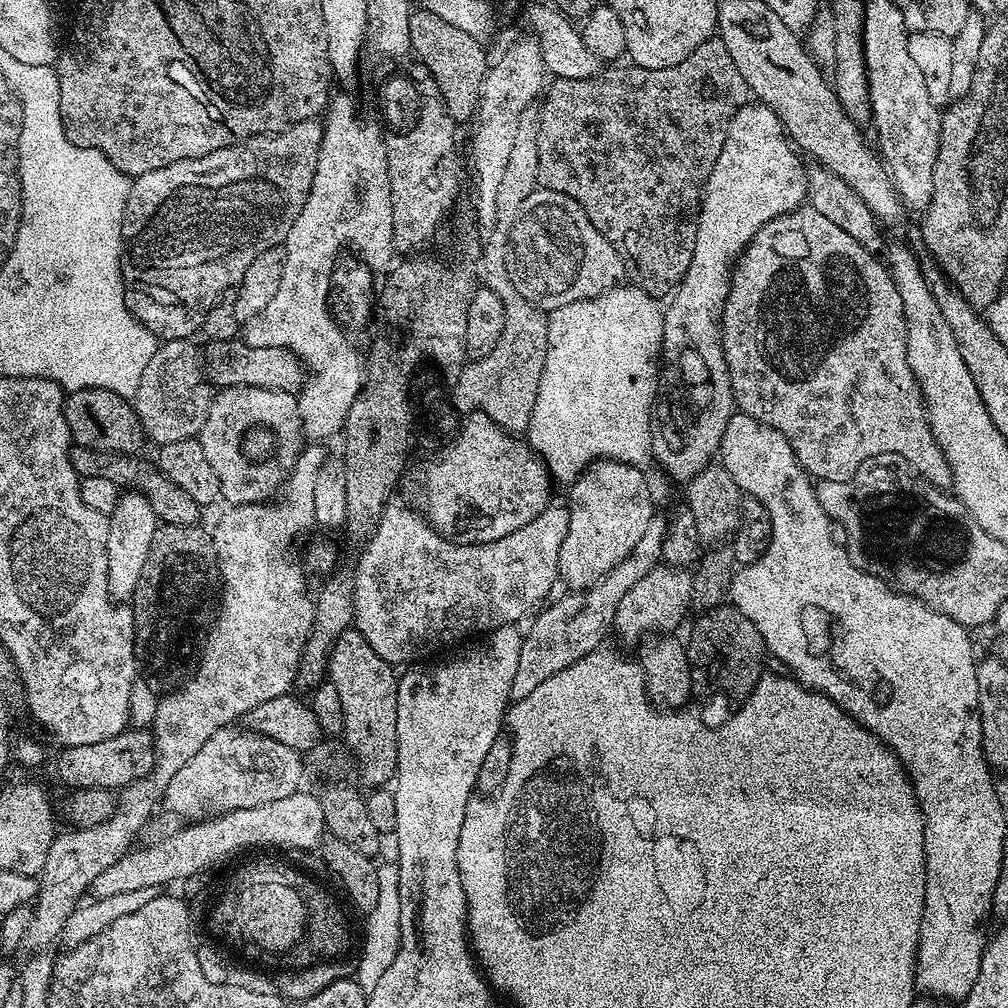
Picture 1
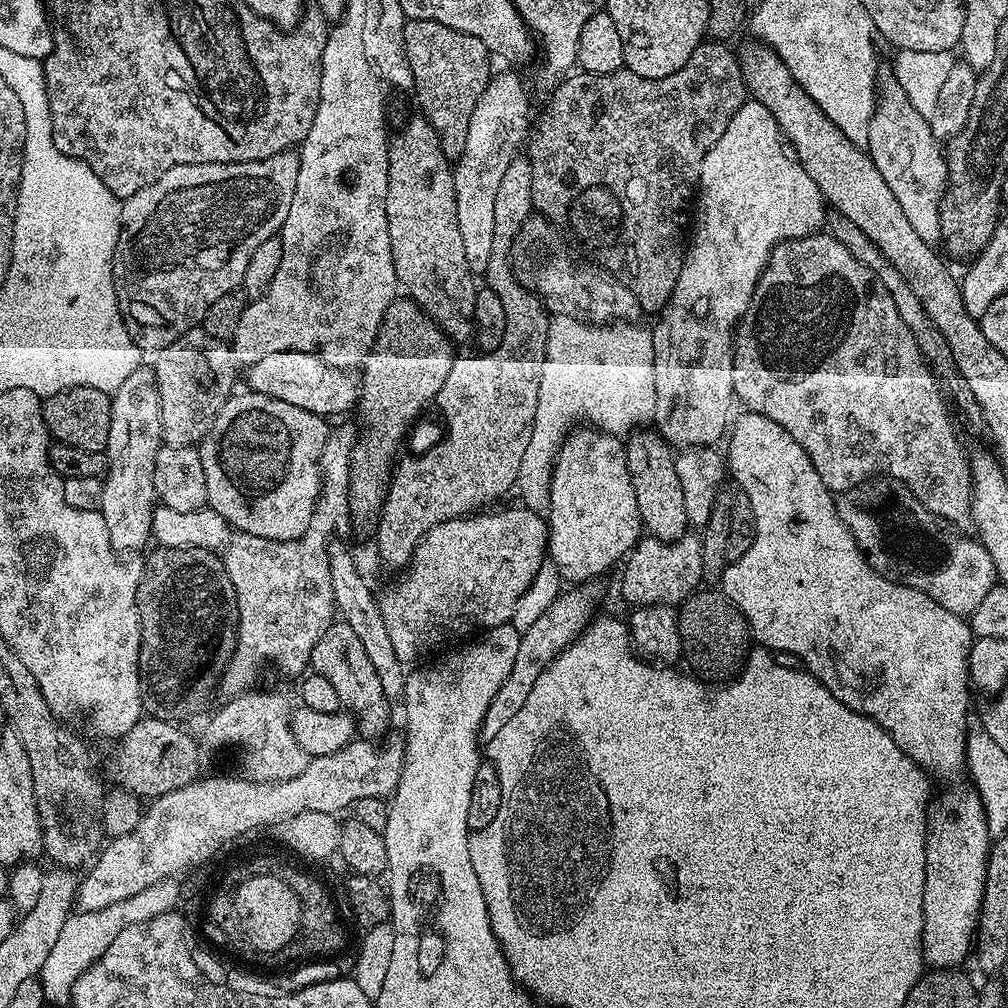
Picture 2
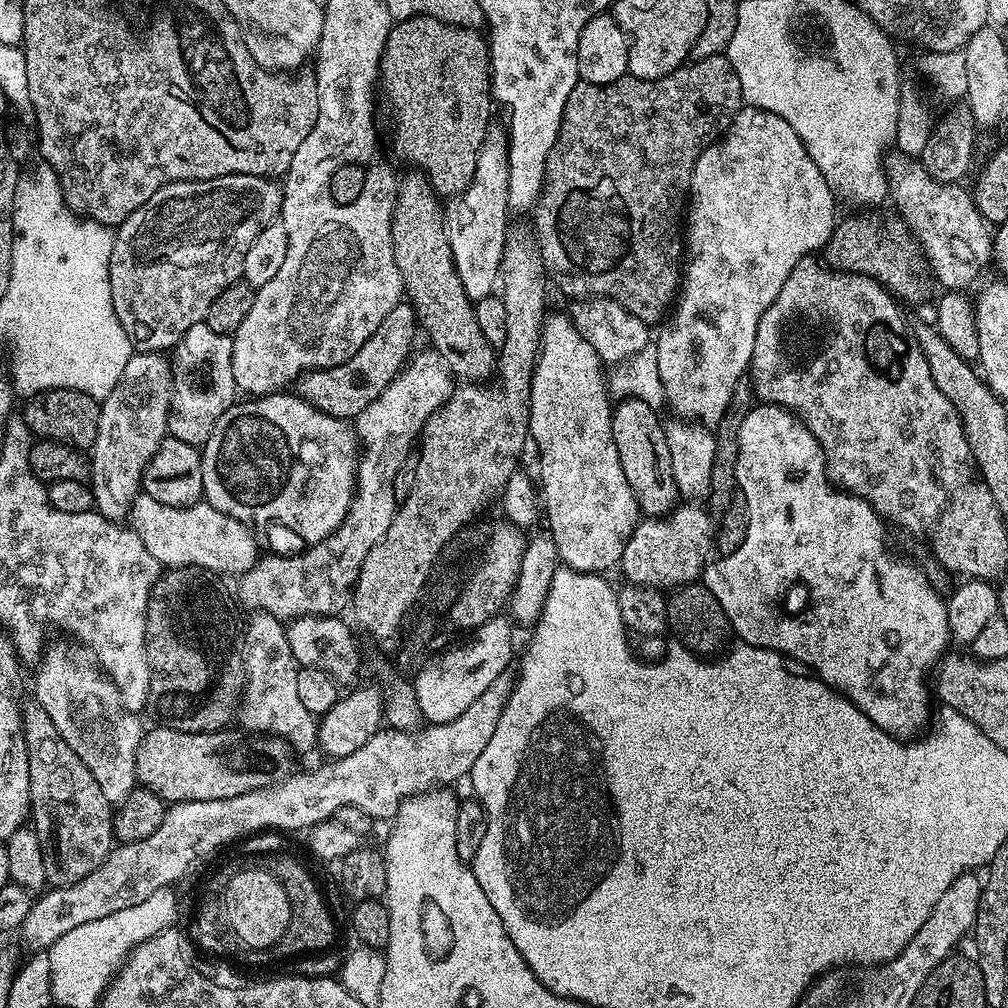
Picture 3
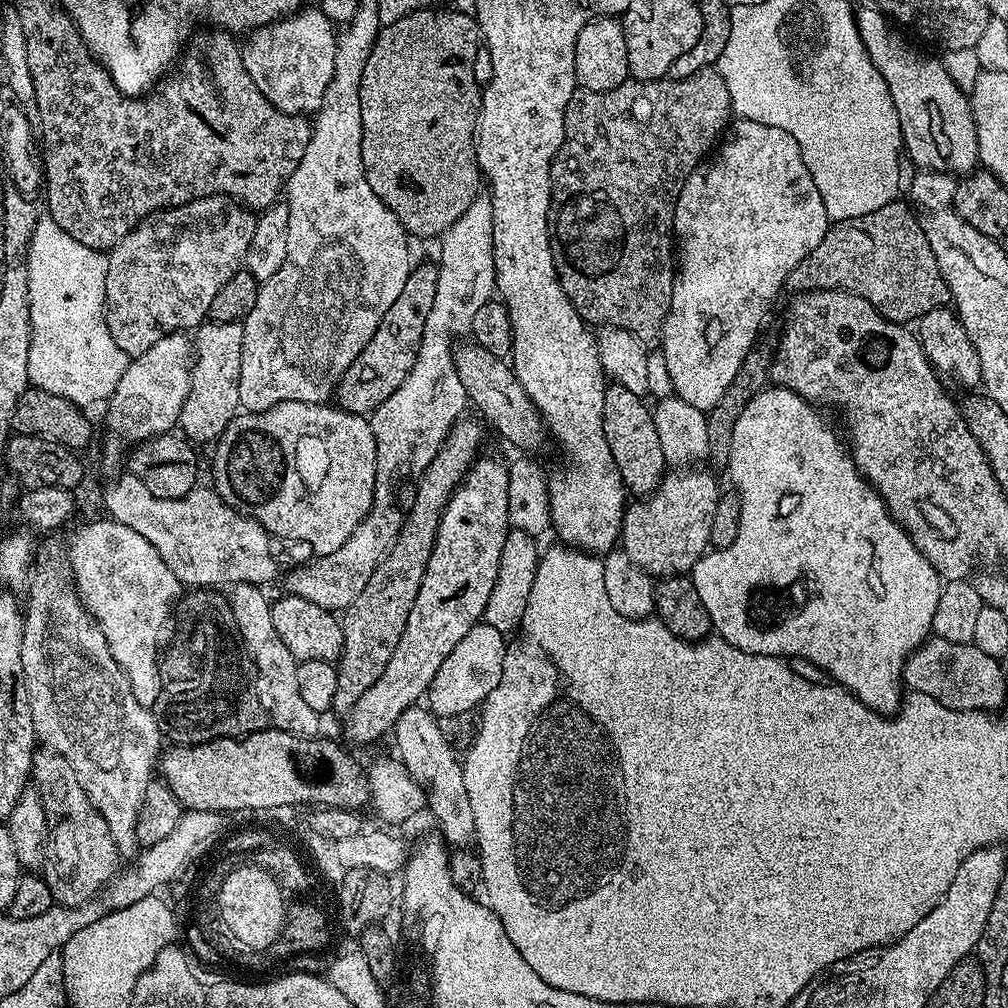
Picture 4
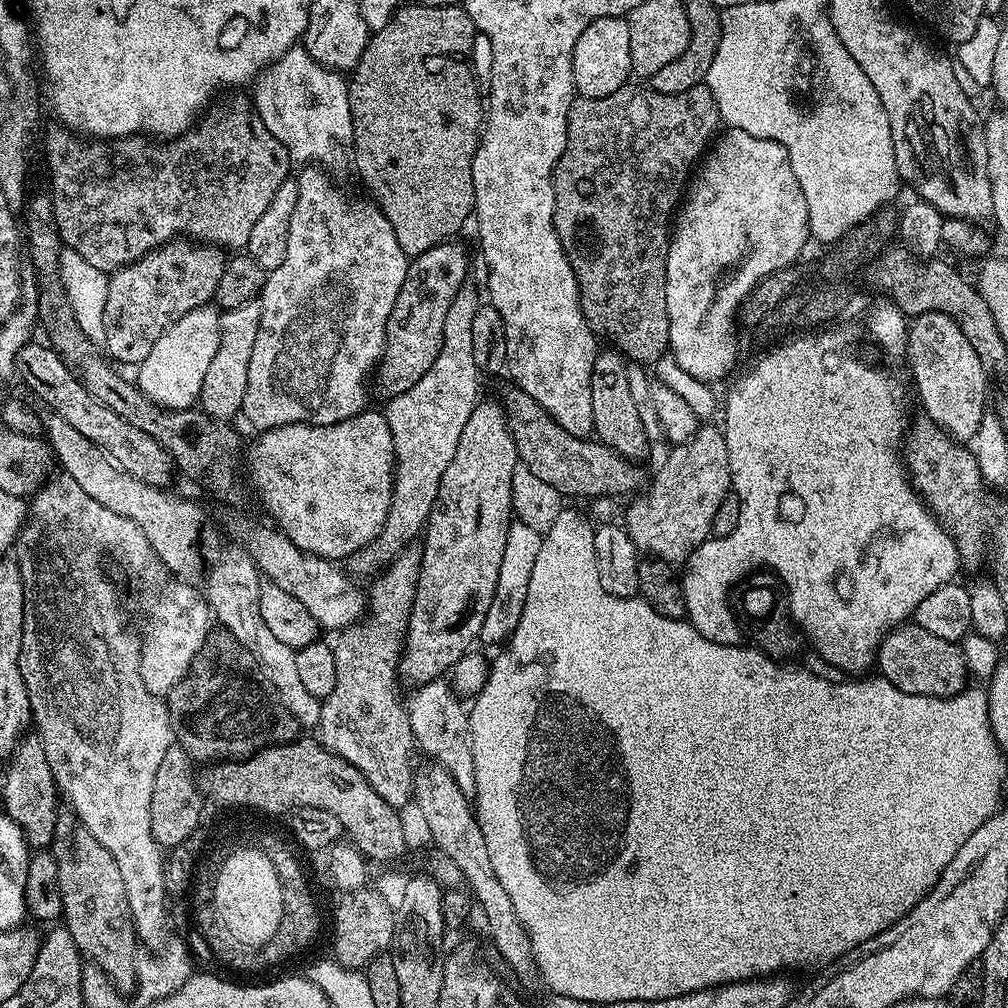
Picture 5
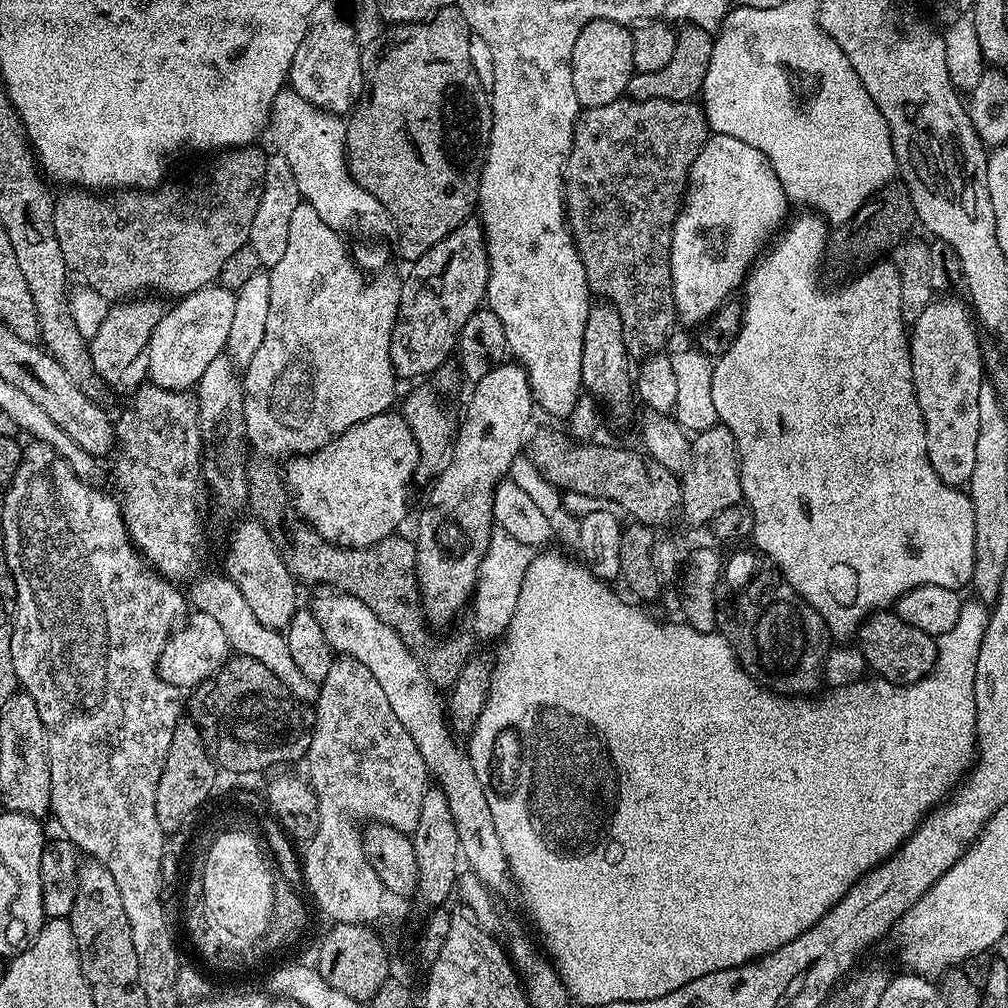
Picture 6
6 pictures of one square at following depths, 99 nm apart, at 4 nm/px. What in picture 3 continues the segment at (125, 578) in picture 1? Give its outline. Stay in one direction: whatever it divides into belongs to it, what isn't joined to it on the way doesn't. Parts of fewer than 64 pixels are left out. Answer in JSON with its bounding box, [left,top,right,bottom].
[90,352,172,520]

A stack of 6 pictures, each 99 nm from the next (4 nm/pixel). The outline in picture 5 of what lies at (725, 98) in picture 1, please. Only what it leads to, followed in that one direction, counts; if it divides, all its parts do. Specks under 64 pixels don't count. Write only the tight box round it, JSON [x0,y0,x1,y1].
[552,83,722,366]

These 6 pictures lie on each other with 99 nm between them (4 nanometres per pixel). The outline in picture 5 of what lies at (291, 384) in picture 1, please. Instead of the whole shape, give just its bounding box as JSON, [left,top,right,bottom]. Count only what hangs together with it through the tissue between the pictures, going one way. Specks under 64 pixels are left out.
[374,243,468,398]

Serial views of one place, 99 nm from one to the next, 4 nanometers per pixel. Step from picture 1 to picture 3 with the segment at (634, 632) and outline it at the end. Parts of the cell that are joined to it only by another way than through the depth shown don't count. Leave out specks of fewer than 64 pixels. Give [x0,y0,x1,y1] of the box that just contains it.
[618,502,713,590]

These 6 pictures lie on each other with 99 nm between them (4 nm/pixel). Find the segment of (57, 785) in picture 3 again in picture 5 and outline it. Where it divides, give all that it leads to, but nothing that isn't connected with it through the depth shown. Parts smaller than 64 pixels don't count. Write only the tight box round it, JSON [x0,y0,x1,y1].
[50,810,137,993]

